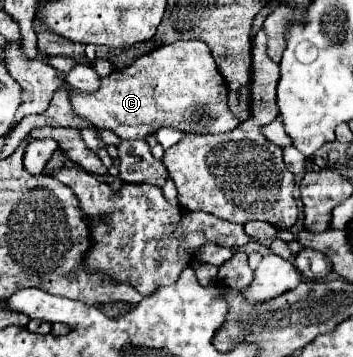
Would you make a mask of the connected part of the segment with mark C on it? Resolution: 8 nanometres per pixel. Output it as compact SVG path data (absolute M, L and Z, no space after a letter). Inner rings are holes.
M177 41L161 45L139 57L133 65L113 71L101 79L95 95L71 91L71 105L77 115L97 129L109 129L117 137L133 141L157 133L161 127L175 127L183 133L227 133L241 121L229 109L229 91L217 71L213 55L203 41Z

